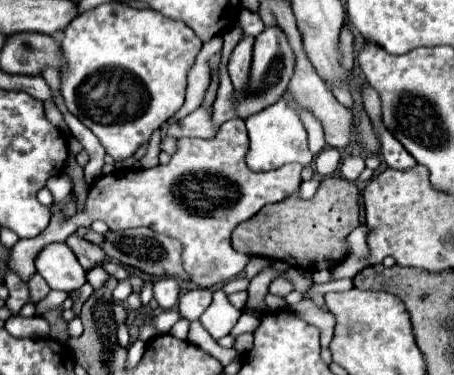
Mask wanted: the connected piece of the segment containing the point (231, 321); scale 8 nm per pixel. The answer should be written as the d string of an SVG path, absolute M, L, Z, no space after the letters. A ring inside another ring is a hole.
M215 290L213 292L213 302L211 306L205 310L205 314L201 316L201 324L203 328L218 341L220 338L228 335L230 330L237 324L239 320L239 308L235 308L227 294L223 290ZM223 304L229 304L223 308Z

